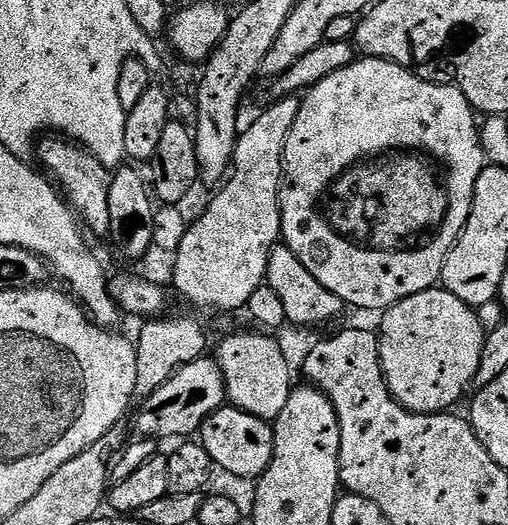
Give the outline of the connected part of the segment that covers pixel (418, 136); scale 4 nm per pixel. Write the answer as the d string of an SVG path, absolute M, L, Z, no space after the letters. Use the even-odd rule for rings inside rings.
M363 56L354 62L350 62L350 64L345 68L341 68L341 72L333 72L333 76L325 76L325 80L321 80L317 85L312 86L310 90L306 91L306 93L302 95L299 104L299 111L297 112L297 120L293 120L293 128L289 128L289 136L285 140L285 152L283 153L283 188L282 190L279 191L279 203L281 204L281 224L283 225L283 232L281 235L282 241L297 256L297 260L301 260L301 264L305 264L305 268L309 268L309 272L313 272L313 276L317 276L317 280L319 281L319 283L329 292L333 292L333 296L337 296L348 307L356 306L356 308L359 310L379 310L378 312L386 312L390 306L396 306L398 302L400 302L401 300L405 300L409 296L413 296L417 292L425 292L426 290L432 289L431 285L429 285L428 282L373 282L373 278L367 278L367 276L365 276L365 274L369 274L369 272L363 272L363 264L365 264L365 268L371 268L369 264L375 264L375 260L377 260L377 258L373 258L373 260L371 260L371 256L373 256L373 254L377 254L377 256L387 256L387 264L389 264L389 266L391 266L391 264L393 264L393 266L395 266L395 264L403 264L403 258L397 258L397 256L419 256L419 248L417 248L417 244L419 244L419 246L423 246L423 240L425 240L425 236L435 236L435 228L441 228L441 232L445 232L445 234L447 234L447 236L449 236L449 238L451 238L454 241L459 239L459 237L461 236L461 232L465 228L465 220L469 220L469 208L473 204L473 188L477 188L477 176L481 176L481 172L483 171L485 165L485 159L482 150L482 140L480 138L480 126L474 123L475 114L476 111L471 109L469 100L465 100L465 96L461 93L461 91L457 87L439 86L435 82L427 82L423 78L420 78L419 75L416 74L414 70L407 70L404 68L404 66L399 66L397 63L390 62L389 60L385 60L384 58L369 58ZM392 152L418 152L420 155L422 155L424 159L426 159L429 166L434 168L435 172L438 174L438 177L441 179L440 186L442 189L443 202L446 202L445 216L455 216L455 218L453 218L453 222L449 224L449 222L446 222L444 219L436 221L435 218L433 218L427 222L427 226L430 226L431 229L423 230L423 223L418 221L417 223L415 223L416 237L410 240L409 248L404 248L400 250L394 250L393 248L381 248L377 245L371 245L371 238L359 238L358 241L348 239L345 242L343 242L343 238L339 238L339 242L335 242L335 234L331 234L331 230L327 230L327 218L323 218L323 210L319 210L319 200L326 198L327 195L331 193L332 187L335 184L337 184L339 178L342 177L342 175L346 173L346 171L351 167L356 166L359 163L362 163L364 160L380 159L386 155L390 155Z

